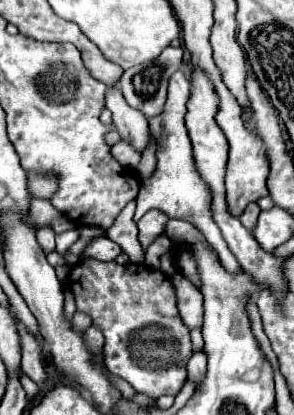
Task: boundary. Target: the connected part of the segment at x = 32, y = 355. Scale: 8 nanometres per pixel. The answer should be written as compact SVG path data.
M18 322L18 328L20 328L20 336L22 336L22 372L32 382L42 386L46 382L46 372L44 372L44 366L42 366L40 344L26 332L22 322Z

